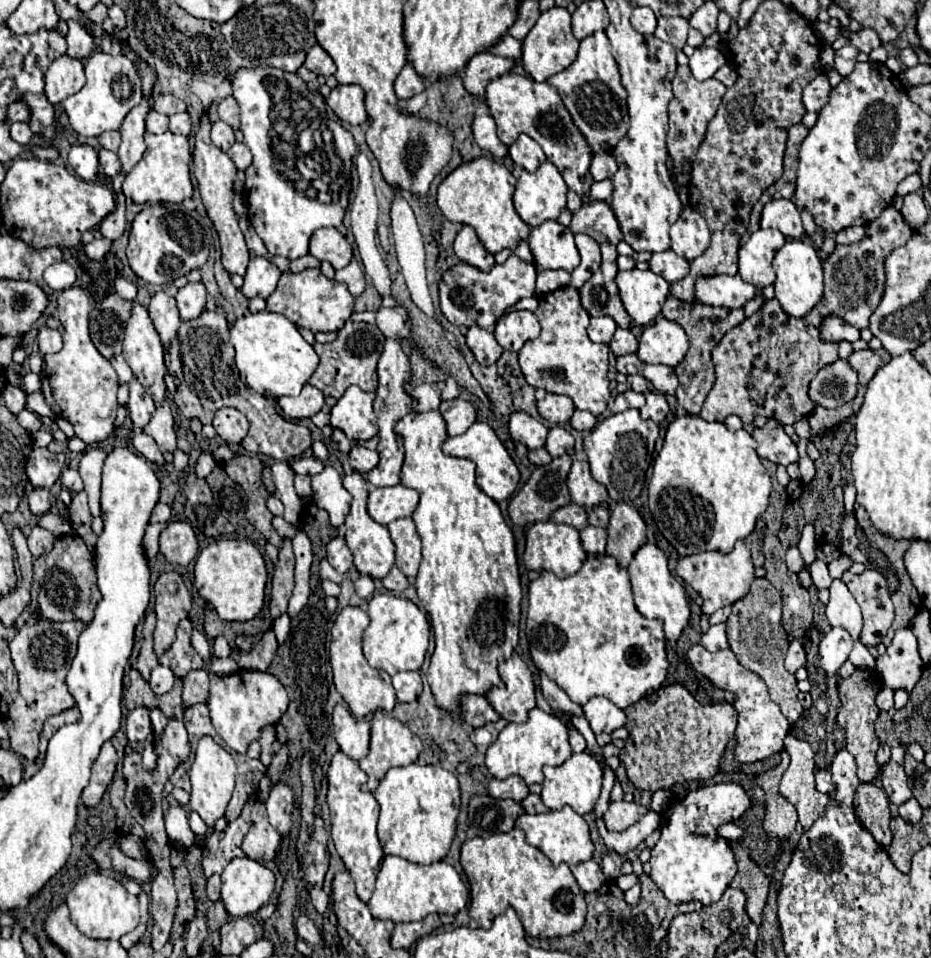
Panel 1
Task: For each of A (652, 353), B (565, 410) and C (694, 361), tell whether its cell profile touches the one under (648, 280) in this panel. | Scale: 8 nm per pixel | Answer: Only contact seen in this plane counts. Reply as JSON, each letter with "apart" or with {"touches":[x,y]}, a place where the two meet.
{"A":{"touches":[652,322]},"B":"apart","C":{"touches":[663,303]}}

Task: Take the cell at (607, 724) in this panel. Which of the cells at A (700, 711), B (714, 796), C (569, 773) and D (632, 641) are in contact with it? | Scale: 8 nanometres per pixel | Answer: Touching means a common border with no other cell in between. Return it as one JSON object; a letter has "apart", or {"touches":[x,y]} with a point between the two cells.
{"A":{"touches":[625,717]},"B":"apart","C":"apart","D":{"touches":[604,697]}}

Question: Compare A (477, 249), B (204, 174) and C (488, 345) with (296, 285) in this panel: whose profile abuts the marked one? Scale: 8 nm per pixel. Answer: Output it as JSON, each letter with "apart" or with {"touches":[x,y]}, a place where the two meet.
{"A":"apart","B":"apart","C":"apart"}

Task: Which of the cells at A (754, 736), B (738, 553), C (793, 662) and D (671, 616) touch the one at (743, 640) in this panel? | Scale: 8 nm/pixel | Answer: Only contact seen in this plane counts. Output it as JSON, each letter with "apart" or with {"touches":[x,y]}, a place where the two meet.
{"A":{"touches":[764,683]},"B":{"touches":[747,593]},"C":{"touches":[784,659]},"D":"apart"}

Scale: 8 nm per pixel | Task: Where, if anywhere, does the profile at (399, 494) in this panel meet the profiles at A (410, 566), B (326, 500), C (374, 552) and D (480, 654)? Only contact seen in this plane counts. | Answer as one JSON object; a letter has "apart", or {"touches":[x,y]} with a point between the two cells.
{"A":{"touches":[398,517]},"B":"apart","C":{"touches":[368,512]},"D":{"touches":[416,491]}}

